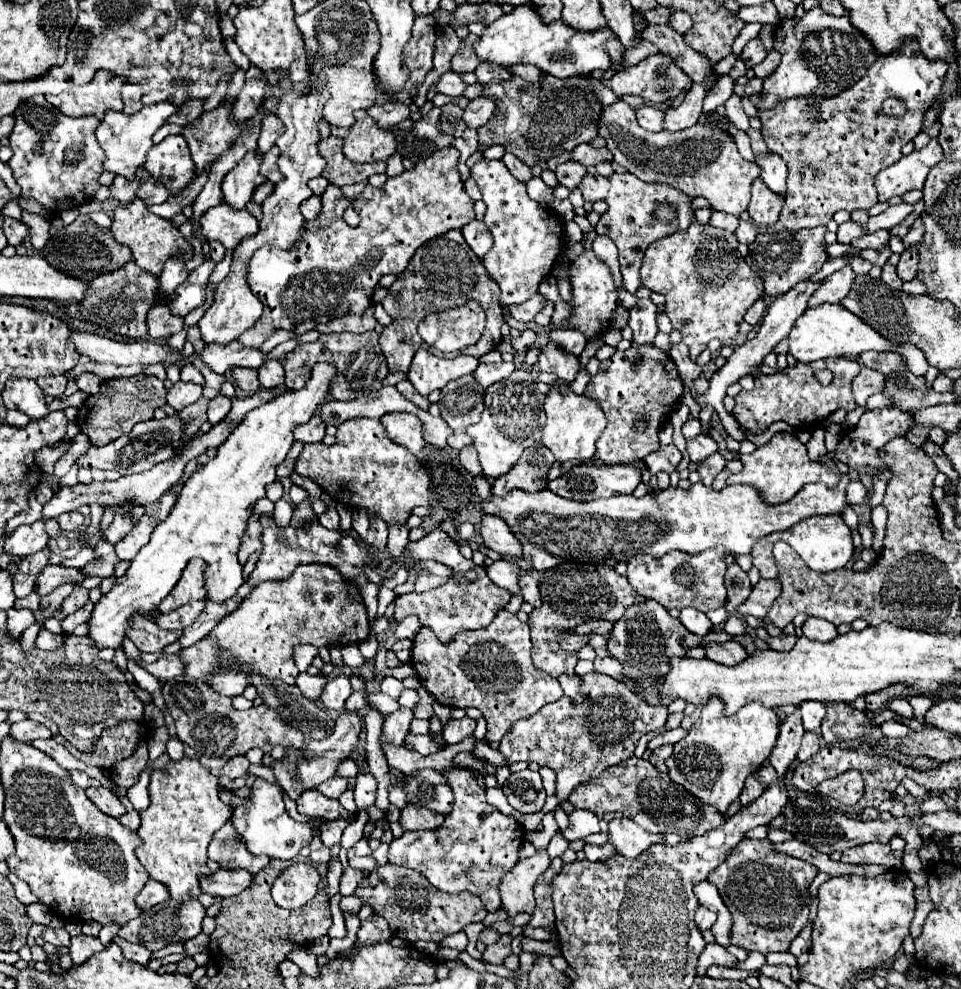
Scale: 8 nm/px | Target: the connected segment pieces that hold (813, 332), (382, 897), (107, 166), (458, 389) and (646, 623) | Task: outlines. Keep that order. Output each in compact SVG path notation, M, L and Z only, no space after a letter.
M822 304L818 308L808 308L796 320L796 324L792 326L792 330L788 334L788 354L792 354L798 362L804 362L804 364L810 364L810 362L816 362L816 360L822 360L822 358L830 358L830 356L850 358L850 356L858 356L866 350L900 352L914 376L926 376L926 372L928 372L928 362L918 348L912 348L912 344L898 346L898 344L888 342L876 330L872 330L868 324L858 320L852 312L842 308L840 304Z
M384 864L378 870L370 872L370 876L356 890L356 896L360 896L364 904L372 906L378 916L386 918L394 936L408 942L442 940L454 932L464 930L466 924L482 922L488 914L486 908L482 908L482 900L478 900L470 892L438 892L438 888L434 888L422 874L396 864Z
M158 102L152 106L144 106L140 112L136 114L122 114L122 112L114 112L108 110L104 114L104 120L100 122L100 126L96 128L94 136L98 138L98 144L102 146L106 160L104 160L104 170L112 172L116 176L124 176L126 180L134 178L134 172L144 164L148 150L152 148L152 134L168 120L168 116L172 116L174 112L178 112L176 106L168 104L168 102Z
M466 374L454 382L450 382L438 400L442 418L454 430L448 438L450 448L462 450L464 446L472 444L470 436L466 434L466 426L476 424L484 410L484 390L474 380L472 374Z
M644 600L640 604L630 606L626 610L626 614L622 616L622 620L618 620L614 624L612 638L608 640L608 650L622 664L630 662L630 664L648 668L650 672L626 672L626 676L632 680L632 684L638 684L640 690L650 692L650 690L656 690L654 676L662 676L668 672L668 668L670 668L668 664L670 664L672 656L684 656L684 650L694 648L694 646L700 645L700 642L726 642L732 639L733 637L726 632L715 631L703 637L694 636L692 632L686 632L686 628L682 628L682 622L678 618L672 618L666 608L662 608L654 600Z

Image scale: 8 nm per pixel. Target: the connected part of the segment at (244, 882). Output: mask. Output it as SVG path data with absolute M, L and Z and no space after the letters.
M218 870L208 878L202 878L202 890L212 896L236 896L244 892L254 880L252 872L246 870Z

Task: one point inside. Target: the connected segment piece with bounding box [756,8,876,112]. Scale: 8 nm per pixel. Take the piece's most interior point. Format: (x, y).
(822, 55)

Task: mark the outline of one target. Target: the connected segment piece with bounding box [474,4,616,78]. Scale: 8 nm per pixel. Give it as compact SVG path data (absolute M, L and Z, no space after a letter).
M516 6L510 14L488 24L480 40L474 44L474 52L482 62L494 66L516 66L516 64L534 64L550 76L568 78L576 74L590 74L592 70L608 70L610 58L606 52L606 40L616 38L612 30L600 32L576 32L568 28L562 20L554 24L544 24L538 12L530 6Z

